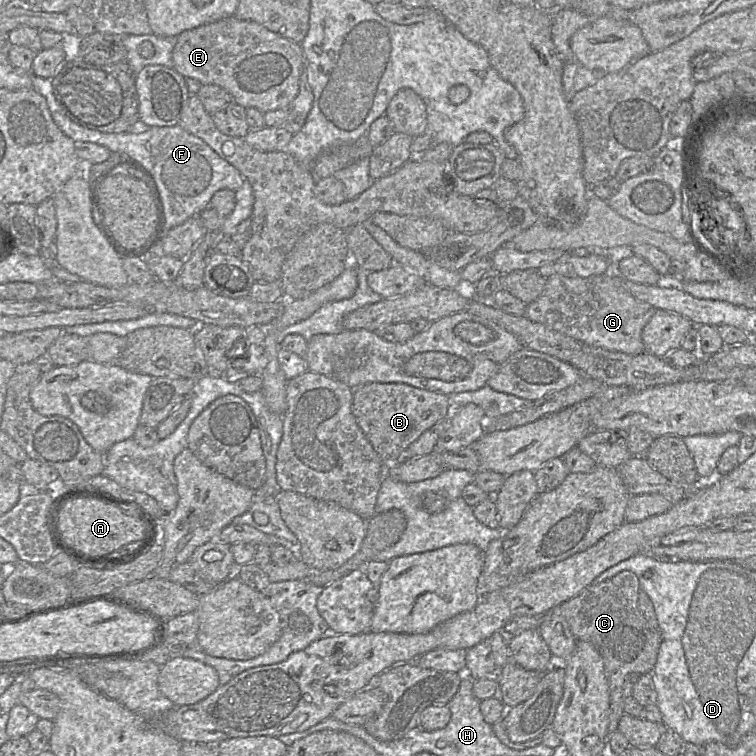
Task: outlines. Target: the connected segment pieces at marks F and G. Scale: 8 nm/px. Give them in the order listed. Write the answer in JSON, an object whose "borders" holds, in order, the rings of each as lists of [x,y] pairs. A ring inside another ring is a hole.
{"borders":[[[[57,99],[56,105],[51,106],[51,114],[59,129],[74,142],[93,142],[107,147],[111,152],[125,153],[150,171],[162,198],[166,231],[196,217],[209,206],[212,196],[218,190],[227,188],[235,192],[242,186],[244,177],[234,166],[221,158],[202,139],[179,125],[151,127],[141,133],[100,132],[72,121],[57,105]]],[[[610,272],[588,278],[552,275],[547,278],[542,294],[527,305],[525,316],[534,322],[541,323],[591,346],[629,355],[642,354],[645,352],[642,330],[657,309],[646,302],[639,301],[630,294],[623,285],[623,279],[620,275],[610,274]]]]}

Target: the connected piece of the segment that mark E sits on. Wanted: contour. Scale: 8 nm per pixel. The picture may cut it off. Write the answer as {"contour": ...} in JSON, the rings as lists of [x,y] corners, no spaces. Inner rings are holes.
{"contour":[[[235,16],[182,32],[177,36],[173,50],[173,69],[179,74],[196,79],[202,85],[218,85],[229,93],[233,102],[244,108],[256,108],[262,113],[289,107],[298,94],[299,78],[305,65],[299,43],[271,32],[256,22],[240,20]]]}

